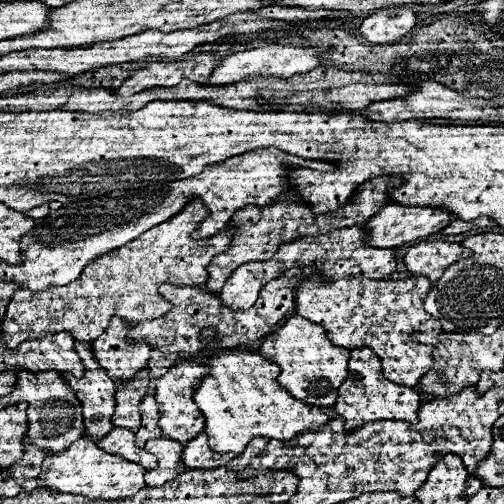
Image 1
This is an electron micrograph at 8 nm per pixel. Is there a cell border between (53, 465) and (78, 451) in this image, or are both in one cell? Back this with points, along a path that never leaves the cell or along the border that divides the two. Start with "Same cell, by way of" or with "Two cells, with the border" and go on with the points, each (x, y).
Same cell, by way of (65, 460)

